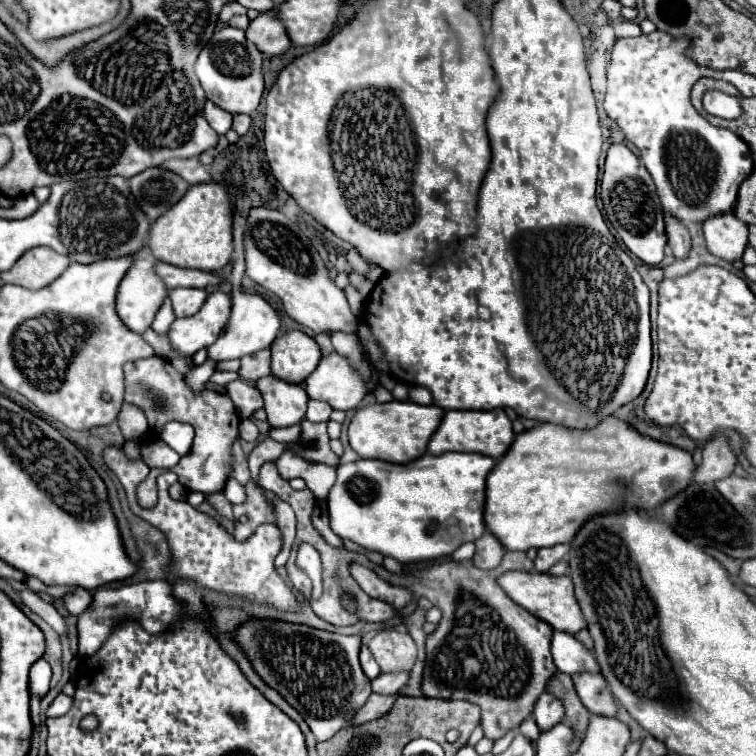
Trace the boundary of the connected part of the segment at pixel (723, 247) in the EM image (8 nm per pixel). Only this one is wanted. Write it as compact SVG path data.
M732 212L720 214L704 222L704 238L712 256L726 262L736 262L748 246L748 226Z

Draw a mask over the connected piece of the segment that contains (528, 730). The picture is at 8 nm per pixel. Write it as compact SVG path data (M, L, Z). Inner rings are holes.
M526 718L526 720L520 724L518 732L520 732L520 734L526 734L532 742L536 742L536 740L538 740L538 736L540 736L540 728L536 726L536 722L534 722L532 718Z

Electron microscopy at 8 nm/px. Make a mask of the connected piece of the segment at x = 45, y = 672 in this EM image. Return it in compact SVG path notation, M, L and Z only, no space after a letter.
M40 658L32 668L30 668L30 692L32 696L44 696L50 690L50 678L52 678L52 670L50 664Z

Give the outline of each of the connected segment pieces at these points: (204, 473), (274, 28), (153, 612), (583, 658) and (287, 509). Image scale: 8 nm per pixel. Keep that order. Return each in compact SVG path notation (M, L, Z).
M150 356L124 364L124 384L124 402L146 412L150 430L160 430L170 420L186 422L194 428L196 438L190 454L180 458L180 462L172 468L172 472L178 474L180 484L188 490L198 490L202 494L220 492L230 474L230 446L238 438L240 422L230 396L222 396L210 390L192 392L188 382L184 380L184 374L180 374L168 360L160 356Z
M276 10L264 12L256 20L252 20L246 30L246 38L254 42L260 48L260 52L264 52L266 56L282 54L292 44Z
M154 580L154 582L136 582L136 584L124 584L118 588L102 588L96 590L92 596L92 604L78 616L76 628L78 628L78 654L80 656L90 656L94 654L108 634L112 632L110 626L114 626L116 618L120 616L134 616L140 620L142 628L150 634L160 634L168 630L180 616L182 604L174 600L170 586L164 580Z
M552 632L552 658L558 670L566 674L576 674L576 672L598 672L598 662L592 656L592 652L574 638L574 634L566 632Z
M262 490L268 498L268 501L274 506L276 525L282 532L283 545L274 560L276 568L285 566L292 549L292 545L296 535L296 516L289 504L276 498L270 491Z

